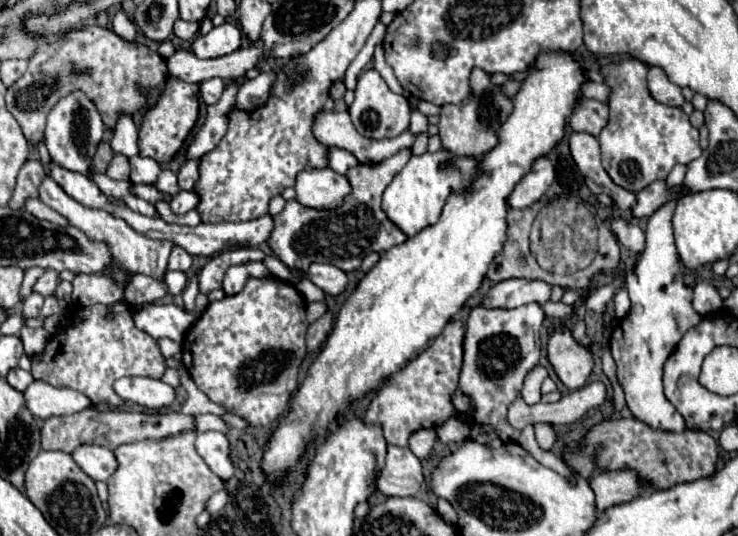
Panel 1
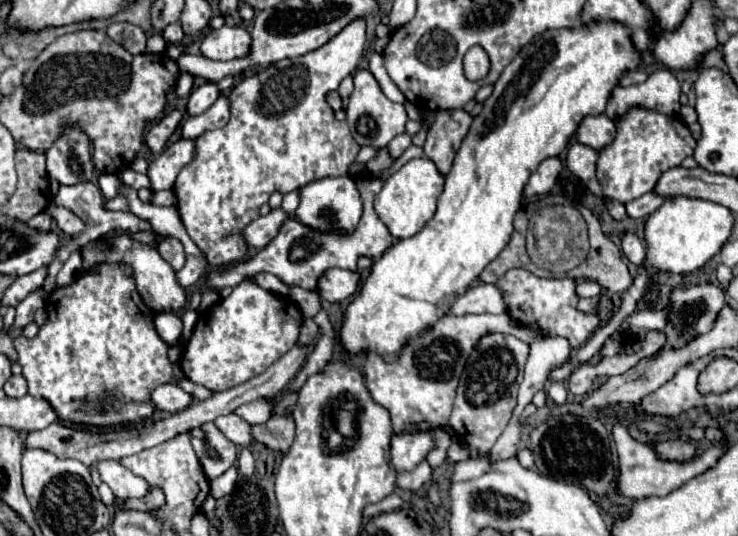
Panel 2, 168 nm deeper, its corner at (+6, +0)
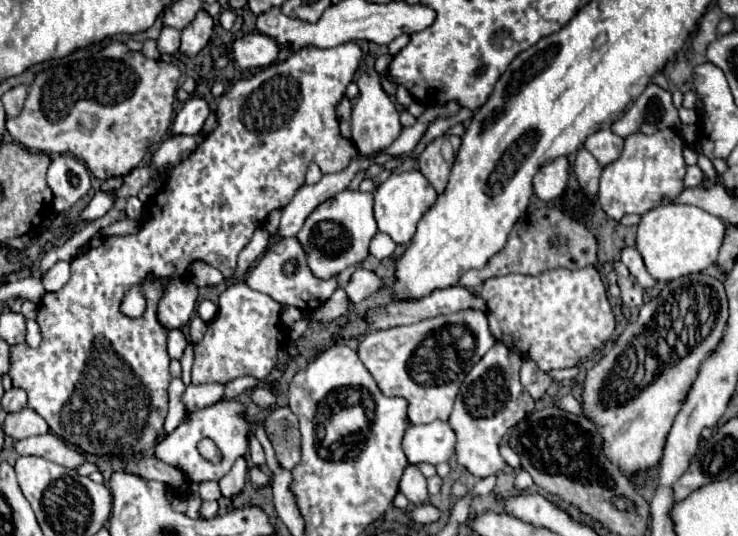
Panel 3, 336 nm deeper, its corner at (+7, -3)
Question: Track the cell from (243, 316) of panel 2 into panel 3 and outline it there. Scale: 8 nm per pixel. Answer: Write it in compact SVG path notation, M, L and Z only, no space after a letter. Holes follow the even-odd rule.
M238 281L220 295L218 315L212 323L208 323L208 331L206 331L204 339L194 349L196 359L194 359L194 367L192 367L192 383L196 383L196 385L230 383L232 379L242 377L242 375L252 375L254 379L266 379L276 365L278 347L284 345L286 339L288 339L286 329L280 323L280 305L272 297L250 289L244 281Z

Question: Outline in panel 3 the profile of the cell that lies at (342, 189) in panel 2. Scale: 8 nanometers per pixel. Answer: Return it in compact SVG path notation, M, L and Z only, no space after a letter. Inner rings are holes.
M346 189L326 203L318 205L308 215L296 239L304 247L312 275L316 275L318 279L332 279L340 271L352 265L360 265L368 257L368 247L376 233L378 229L372 215L372 193Z

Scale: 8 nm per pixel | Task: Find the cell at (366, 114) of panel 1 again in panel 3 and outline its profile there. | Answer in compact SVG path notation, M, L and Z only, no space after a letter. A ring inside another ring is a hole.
M376 71L362 73L356 83L360 87L360 95L356 97L354 107L352 107L352 119L350 119L352 141L354 141L356 149L360 149L362 153L374 153L378 149L386 149L398 139L398 135L402 131L398 111L396 111L392 99L384 93L384 89L380 85L380 75Z

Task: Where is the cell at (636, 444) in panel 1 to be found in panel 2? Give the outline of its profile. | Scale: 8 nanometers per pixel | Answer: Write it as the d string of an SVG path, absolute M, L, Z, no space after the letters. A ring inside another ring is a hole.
M669 438L663 442L653 444L653 450L661 460L673 460L673 462L687 462L695 456L695 446L689 440L681 438Z

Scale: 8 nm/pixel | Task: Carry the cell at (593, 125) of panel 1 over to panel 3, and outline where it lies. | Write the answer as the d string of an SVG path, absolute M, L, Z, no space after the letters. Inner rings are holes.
M600 129L586 139L584 147L596 157L602 167L606 167L620 157L620 151L624 149L624 139L610 129Z

